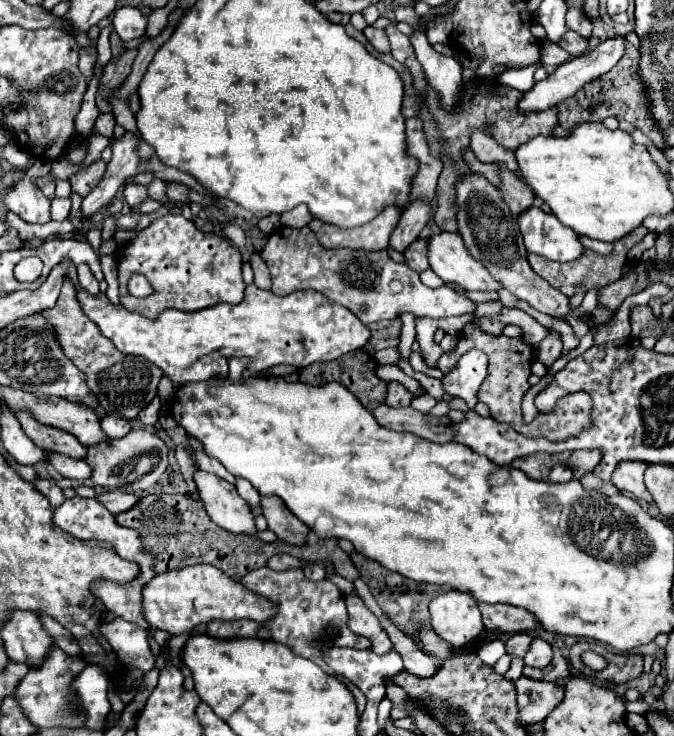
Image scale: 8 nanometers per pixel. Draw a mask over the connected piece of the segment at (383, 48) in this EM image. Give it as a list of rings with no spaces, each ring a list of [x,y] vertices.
[[[366,26],[364,28],[364,36],[368,38],[368,42],[378,50],[378,52],[390,52],[390,42],[384,30],[378,30],[374,26]]]

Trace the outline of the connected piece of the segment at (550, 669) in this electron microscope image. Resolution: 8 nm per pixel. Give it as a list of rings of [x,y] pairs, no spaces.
[[[552,646],[554,650],[554,658],[546,668],[536,669],[525,666],[523,675],[529,678],[540,678],[540,680],[548,680],[548,682],[556,682],[558,678],[566,678],[566,658],[562,656],[558,646]]]

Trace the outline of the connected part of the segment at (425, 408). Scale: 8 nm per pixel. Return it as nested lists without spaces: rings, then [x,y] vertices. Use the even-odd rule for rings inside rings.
[[[425,393],[424,395],[413,399],[411,402],[411,406],[416,410],[428,413],[436,405],[436,403],[437,403],[436,399],[434,399],[429,394]]]

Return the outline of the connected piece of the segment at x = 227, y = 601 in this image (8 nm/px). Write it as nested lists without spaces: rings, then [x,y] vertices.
[[[196,564],[196,566],[186,566],[180,570],[156,574],[142,590],[142,610],[146,622],[152,628],[164,630],[170,636],[190,634],[194,626],[208,624],[210,620],[248,618],[258,624],[264,624],[276,614],[272,602],[246,590],[240,582],[228,578],[222,570],[210,564]]]

